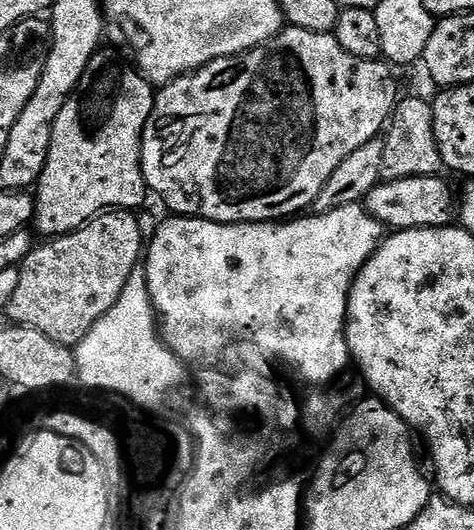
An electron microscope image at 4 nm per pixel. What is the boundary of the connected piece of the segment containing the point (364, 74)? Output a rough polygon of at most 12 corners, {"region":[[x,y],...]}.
{"region":[[287,27],[156,92],[147,188],[278,223],[386,130],[386,60]]}

